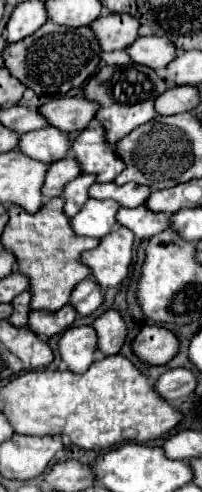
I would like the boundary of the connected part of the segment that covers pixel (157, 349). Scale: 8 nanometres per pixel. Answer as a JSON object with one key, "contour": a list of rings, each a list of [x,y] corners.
{"contour":[[[144,326],[132,340],[134,356],[148,366],[164,366],[178,352],[178,340],[160,326]]]}

